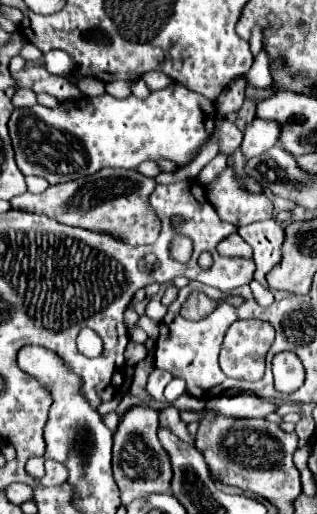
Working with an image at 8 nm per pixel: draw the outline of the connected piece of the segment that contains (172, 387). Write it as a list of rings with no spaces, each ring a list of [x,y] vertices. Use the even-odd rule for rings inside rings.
[[[174,378],[174,380],[166,386],[166,400],[168,400],[168,402],[174,402],[174,400],[178,400],[184,392],[186,392],[186,386],[184,386],[178,378]]]

